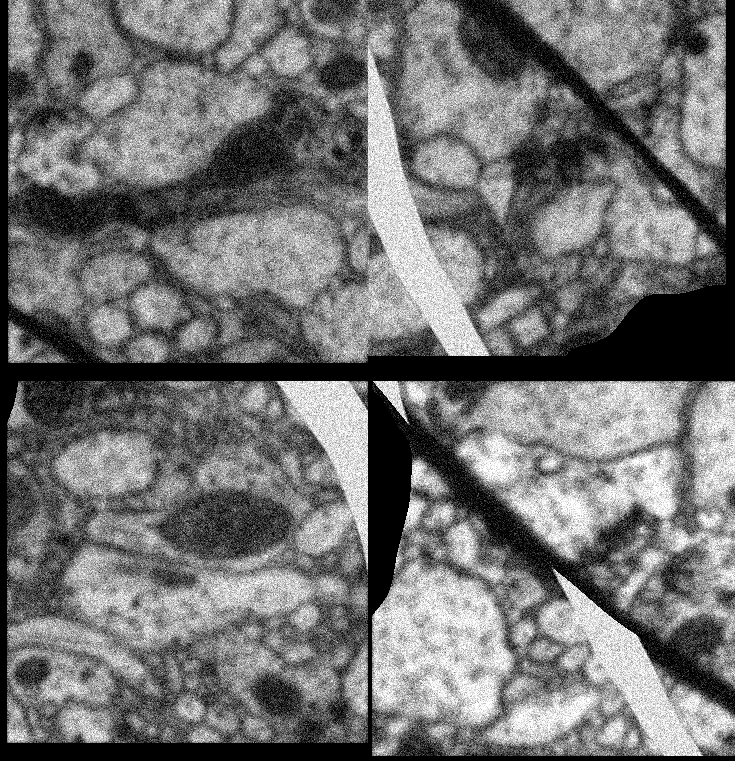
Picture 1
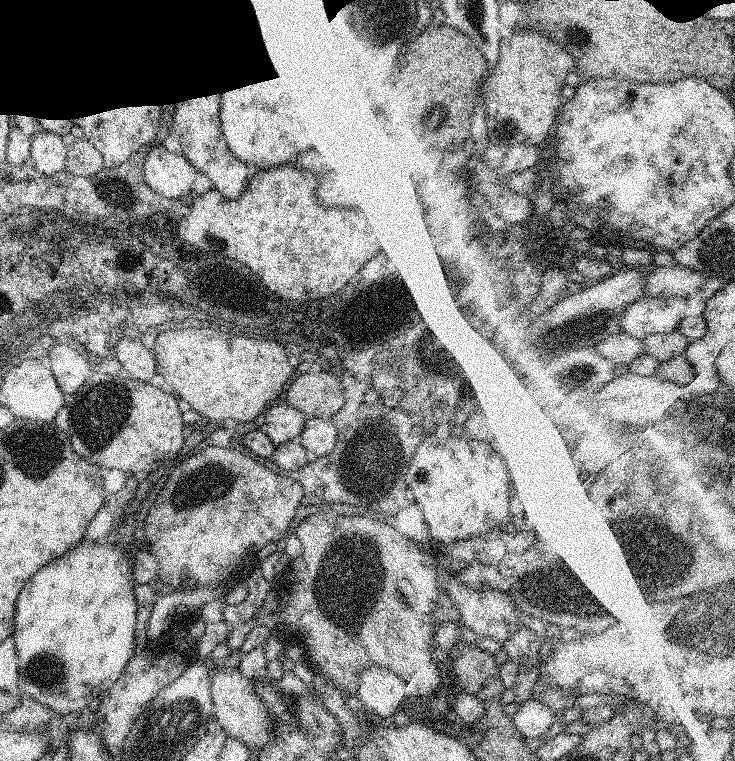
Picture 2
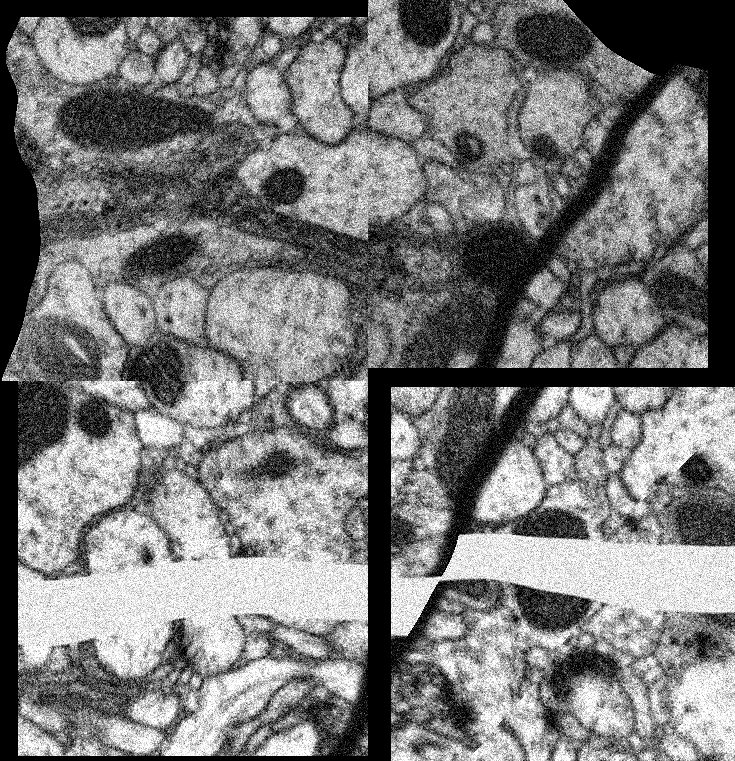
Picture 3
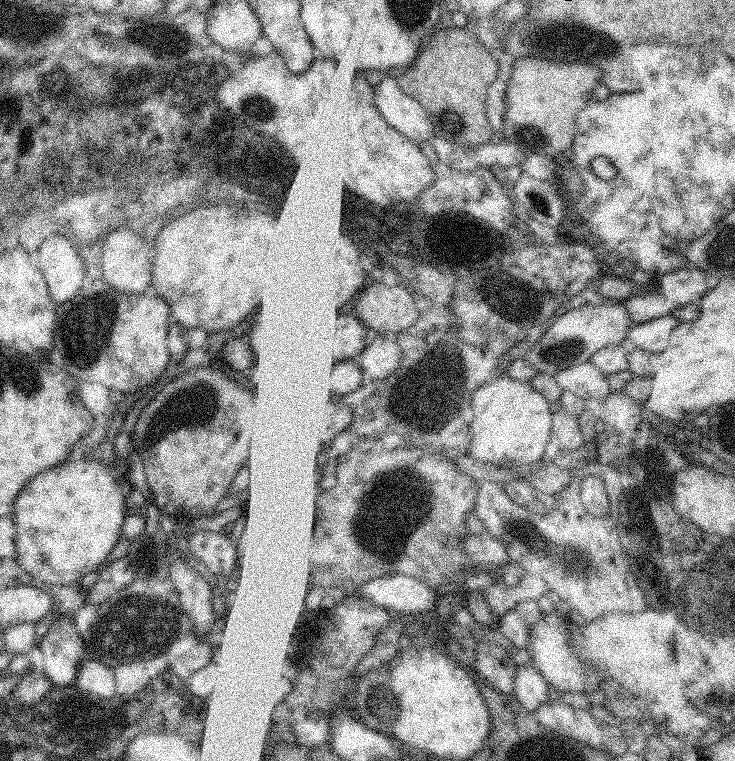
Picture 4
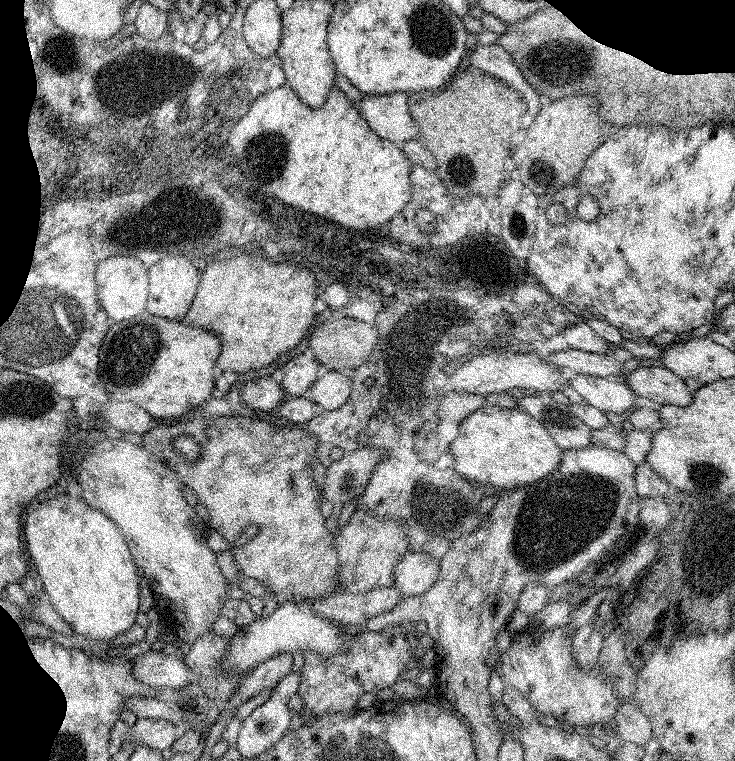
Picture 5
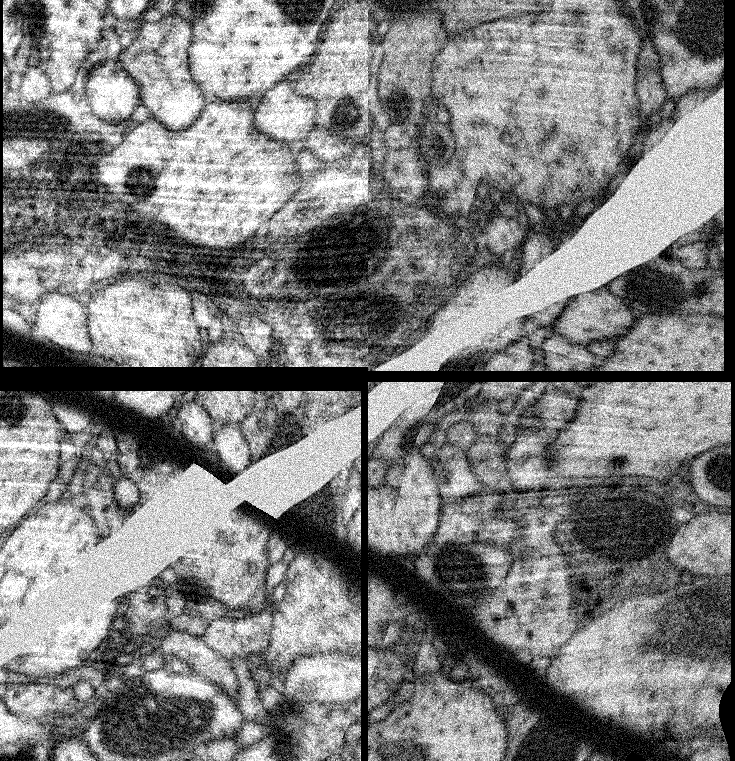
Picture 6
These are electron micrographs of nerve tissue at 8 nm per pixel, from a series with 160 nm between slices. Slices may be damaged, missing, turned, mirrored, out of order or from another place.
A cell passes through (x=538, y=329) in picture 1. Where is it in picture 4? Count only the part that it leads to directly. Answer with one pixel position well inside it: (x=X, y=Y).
(x=351, y=741)

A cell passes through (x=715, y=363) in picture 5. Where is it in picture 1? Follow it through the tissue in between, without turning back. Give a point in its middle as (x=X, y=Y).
(x=567, y=621)

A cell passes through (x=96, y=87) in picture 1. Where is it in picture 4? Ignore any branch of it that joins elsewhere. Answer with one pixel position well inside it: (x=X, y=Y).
(x=407, y=116)

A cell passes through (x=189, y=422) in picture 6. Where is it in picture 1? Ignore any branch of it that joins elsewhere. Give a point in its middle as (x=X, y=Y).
(x=154, y=302)

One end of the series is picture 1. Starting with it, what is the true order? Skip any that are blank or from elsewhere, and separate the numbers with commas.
1, 2, 4, 6, 3, 5

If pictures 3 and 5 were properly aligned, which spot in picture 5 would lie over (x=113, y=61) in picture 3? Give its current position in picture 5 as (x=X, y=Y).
(x=126, y=19)

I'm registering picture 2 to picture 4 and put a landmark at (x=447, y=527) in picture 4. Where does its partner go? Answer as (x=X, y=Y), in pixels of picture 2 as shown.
(x=402, y=613)

